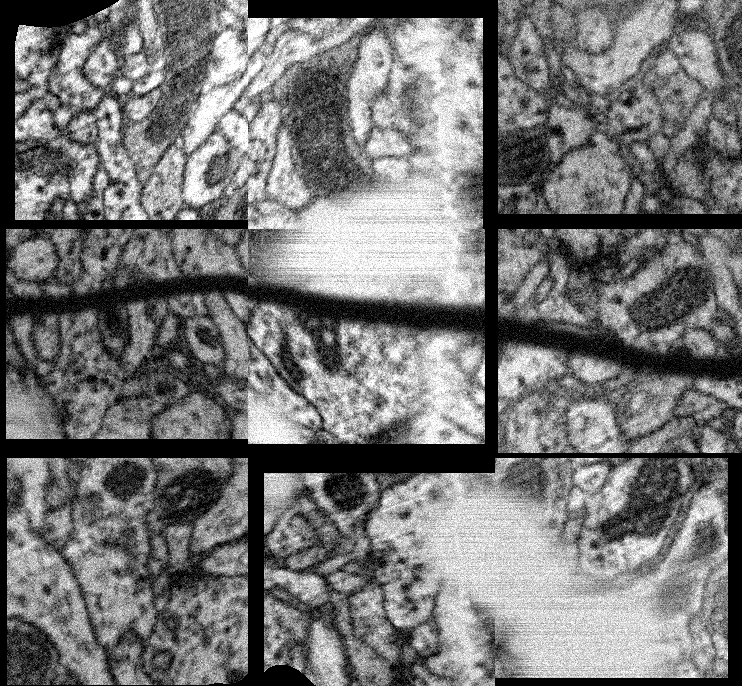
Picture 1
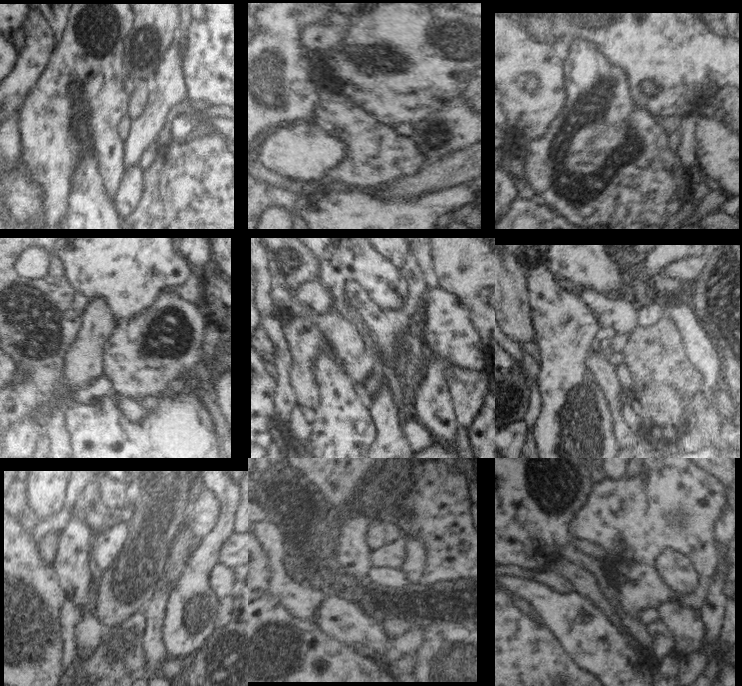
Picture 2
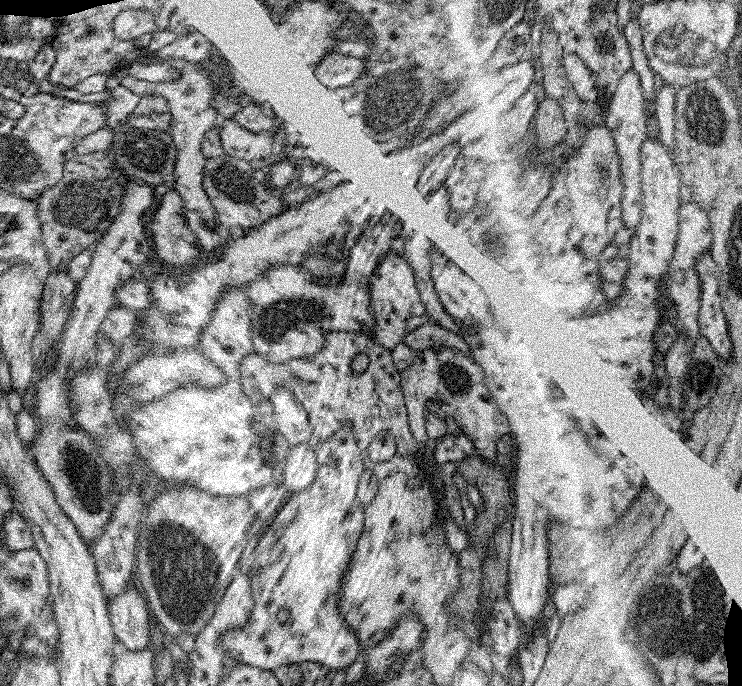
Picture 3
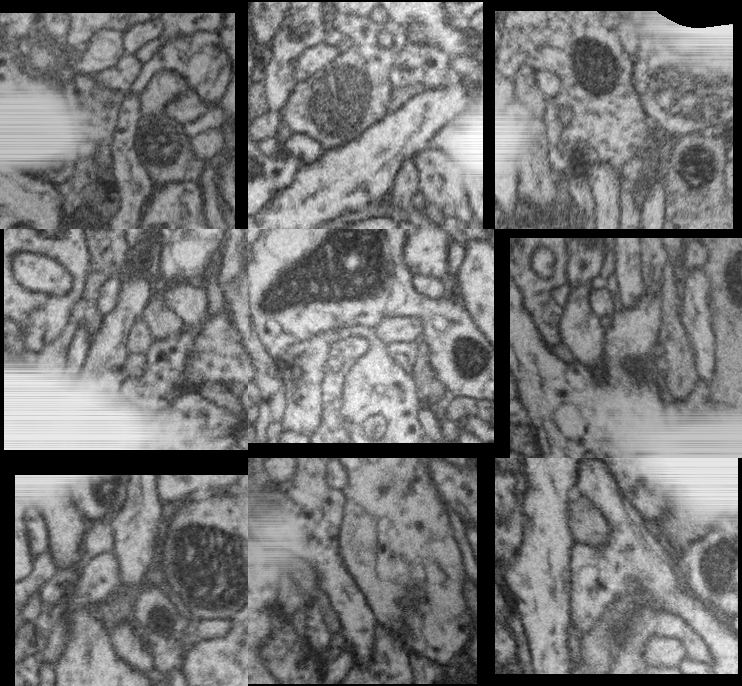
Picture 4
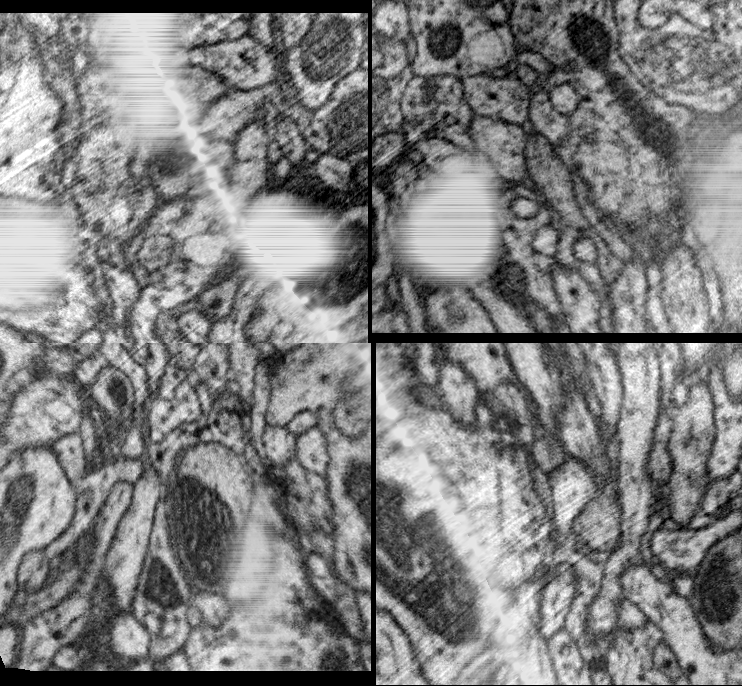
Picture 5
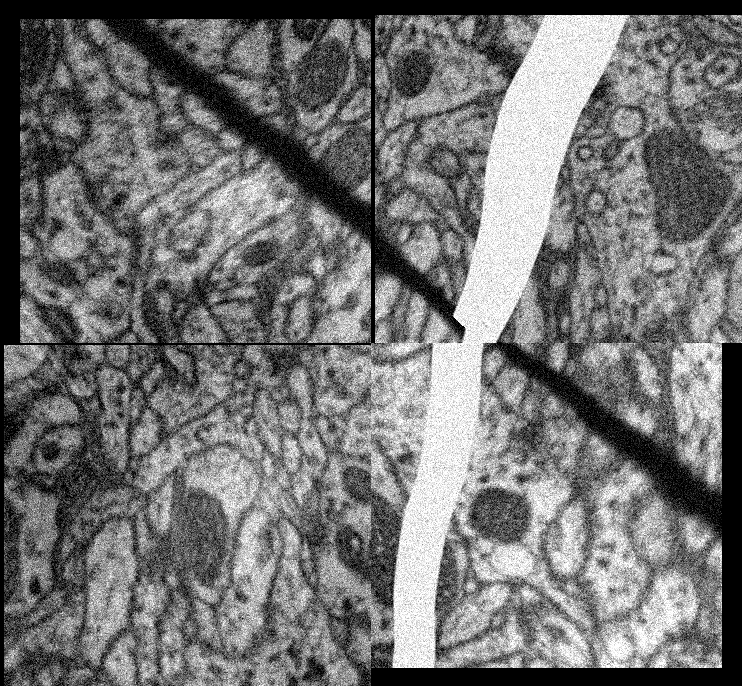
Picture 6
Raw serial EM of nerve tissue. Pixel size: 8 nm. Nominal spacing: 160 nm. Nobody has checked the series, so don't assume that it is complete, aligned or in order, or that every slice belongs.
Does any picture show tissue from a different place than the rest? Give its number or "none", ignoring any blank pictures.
none

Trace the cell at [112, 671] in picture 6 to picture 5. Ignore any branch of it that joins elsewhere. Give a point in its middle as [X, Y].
[130, 640]

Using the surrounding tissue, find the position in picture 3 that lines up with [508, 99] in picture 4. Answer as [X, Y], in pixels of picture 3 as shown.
[540, 82]

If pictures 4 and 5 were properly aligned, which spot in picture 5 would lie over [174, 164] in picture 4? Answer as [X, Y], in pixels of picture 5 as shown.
[185, 179]

